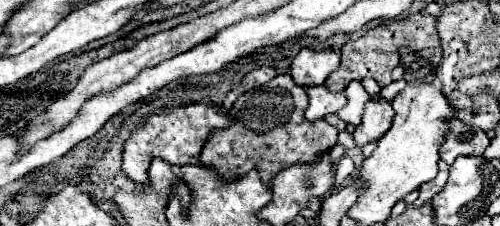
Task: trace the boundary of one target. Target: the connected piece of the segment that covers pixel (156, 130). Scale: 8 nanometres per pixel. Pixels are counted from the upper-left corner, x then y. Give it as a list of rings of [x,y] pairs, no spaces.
[[[204,100],[200,104],[190,104],[180,110],[172,110],[168,114],[154,114],[134,130],[134,134],[124,144],[122,154],[122,170],[128,178],[132,178],[136,184],[148,186],[148,168],[154,158],[162,158],[168,164],[174,166],[186,166],[186,164],[198,164],[200,152],[210,138],[212,130],[228,128],[232,120],[226,114],[216,114],[210,100]]]

